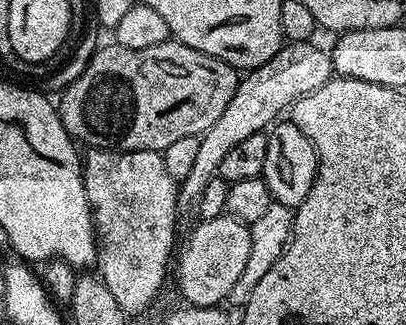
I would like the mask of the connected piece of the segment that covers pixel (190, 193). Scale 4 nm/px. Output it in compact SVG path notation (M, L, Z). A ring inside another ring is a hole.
M297 42L284 45L265 64L256 70L248 70L240 77L237 88L233 92L233 100L225 107L225 112L217 116L217 124L213 124L202 134L197 144L197 157L193 160L193 168L189 176L178 183L180 211L194 211L201 200L201 192L205 192L209 180L219 173L221 160L235 145L241 144L248 136L264 133L280 117L279 114L295 105L299 98L317 92L333 76L331 56L326 49L315 46L311 42Z

